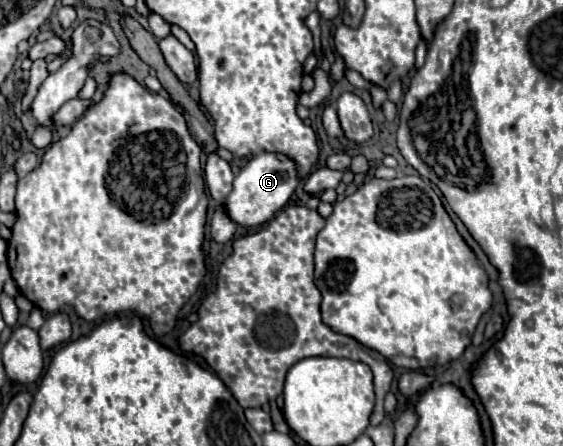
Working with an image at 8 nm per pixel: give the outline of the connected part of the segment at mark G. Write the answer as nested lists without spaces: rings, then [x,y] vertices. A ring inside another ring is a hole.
[[[257,155],[255,159],[249,159],[247,165],[241,169],[241,173],[233,181],[233,191],[225,197],[223,209],[229,215],[229,219],[245,229],[259,227],[275,217],[279,209],[291,199],[295,193],[297,171],[295,163],[291,163],[285,155]]]

